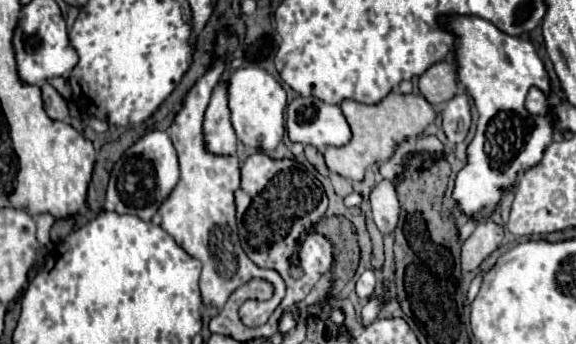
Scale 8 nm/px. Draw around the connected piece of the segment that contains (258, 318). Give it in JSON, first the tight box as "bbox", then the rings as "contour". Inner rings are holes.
{"bbox":[152,32,286,326],"contour":[[[220,32],[216,40],[216,62],[208,70],[206,76],[202,76],[194,88],[188,92],[182,110],[176,114],[172,126],[170,126],[170,138],[176,144],[178,162],[180,162],[180,182],[176,184],[174,192],[168,196],[168,200],[160,206],[160,210],[154,214],[152,224],[160,226],[164,232],[168,232],[178,246],[186,250],[188,256],[202,262],[202,276],[200,276],[200,292],[202,292],[202,304],[222,308],[228,300],[228,296],[242,284],[246,284],[250,278],[264,278],[272,282],[274,296],[266,302],[248,300],[244,302],[242,322],[246,326],[262,326],[270,314],[278,308],[286,294],[286,286],[282,276],[276,270],[262,270],[256,266],[242,250],[238,240],[238,228],[236,228],[236,206],[234,206],[234,192],[240,186],[240,162],[236,156],[232,158],[220,158],[214,154],[208,154],[204,150],[202,142],[202,122],[206,104],[210,102],[212,90],[220,80],[220,74],[224,70],[224,56],[230,54],[238,46],[236,36],[228,32]]]}

